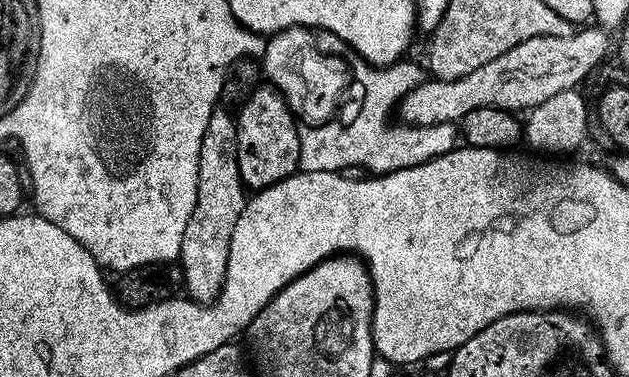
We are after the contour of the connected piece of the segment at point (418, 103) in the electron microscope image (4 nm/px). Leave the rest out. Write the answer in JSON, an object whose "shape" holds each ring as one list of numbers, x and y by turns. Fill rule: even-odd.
{"shape":[[584,27,569,38,529,38,521,46,513,46,509,54,501,54,489,66,469,74,460,80,436,80,431,84,412,87,411,93,403,97,397,116,404,125,412,128,428,128,438,124,458,125,473,110,496,108,516,114,527,114,545,106,549,98,557,94,574,92,595,72,595,67,613,52,613,36,602,27]]}

